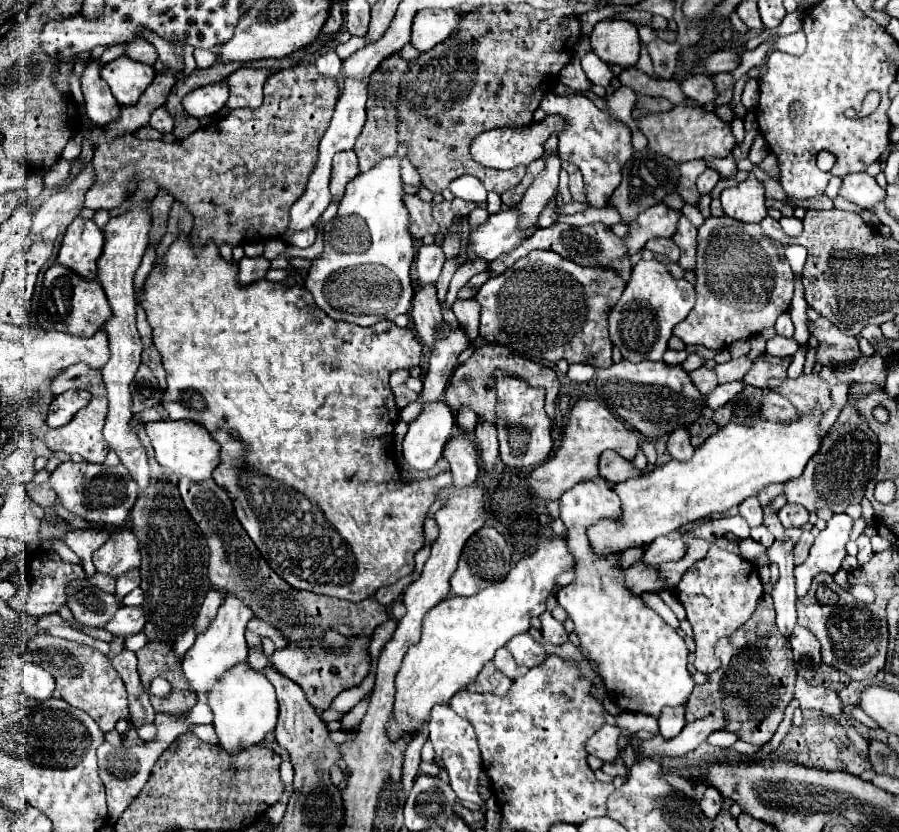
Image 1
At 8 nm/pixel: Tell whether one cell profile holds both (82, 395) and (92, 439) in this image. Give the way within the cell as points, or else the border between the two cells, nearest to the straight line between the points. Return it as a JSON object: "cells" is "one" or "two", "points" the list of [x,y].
{"cells":"two","points":[[46,428],[56,429],[69,424],[70,420],[73,420],[74,416],[82,408],[85,408],[93,397]]}

